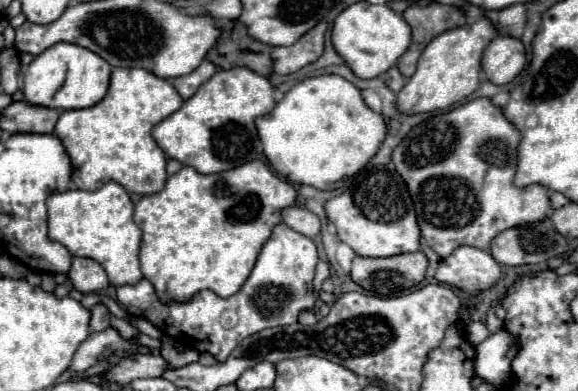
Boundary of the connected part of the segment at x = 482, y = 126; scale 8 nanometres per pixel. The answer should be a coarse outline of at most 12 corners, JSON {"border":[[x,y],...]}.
{"border":[[489,98],[421,122],[393,150],[441,258],[539,222],[513,184],[519,130]]}

